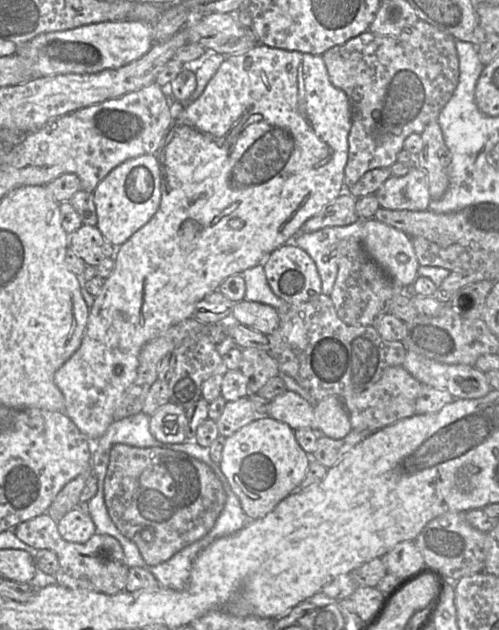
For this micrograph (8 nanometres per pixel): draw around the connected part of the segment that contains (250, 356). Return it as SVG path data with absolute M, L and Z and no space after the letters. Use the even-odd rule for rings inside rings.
M256 348L242 349L239 369L246 377L249 394L256 394L262 386L280 372L270 353Z

